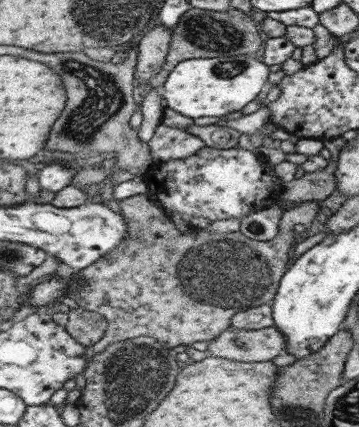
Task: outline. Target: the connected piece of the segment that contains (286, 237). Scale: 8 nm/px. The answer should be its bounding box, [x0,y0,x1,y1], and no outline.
[65,194,319,359]

